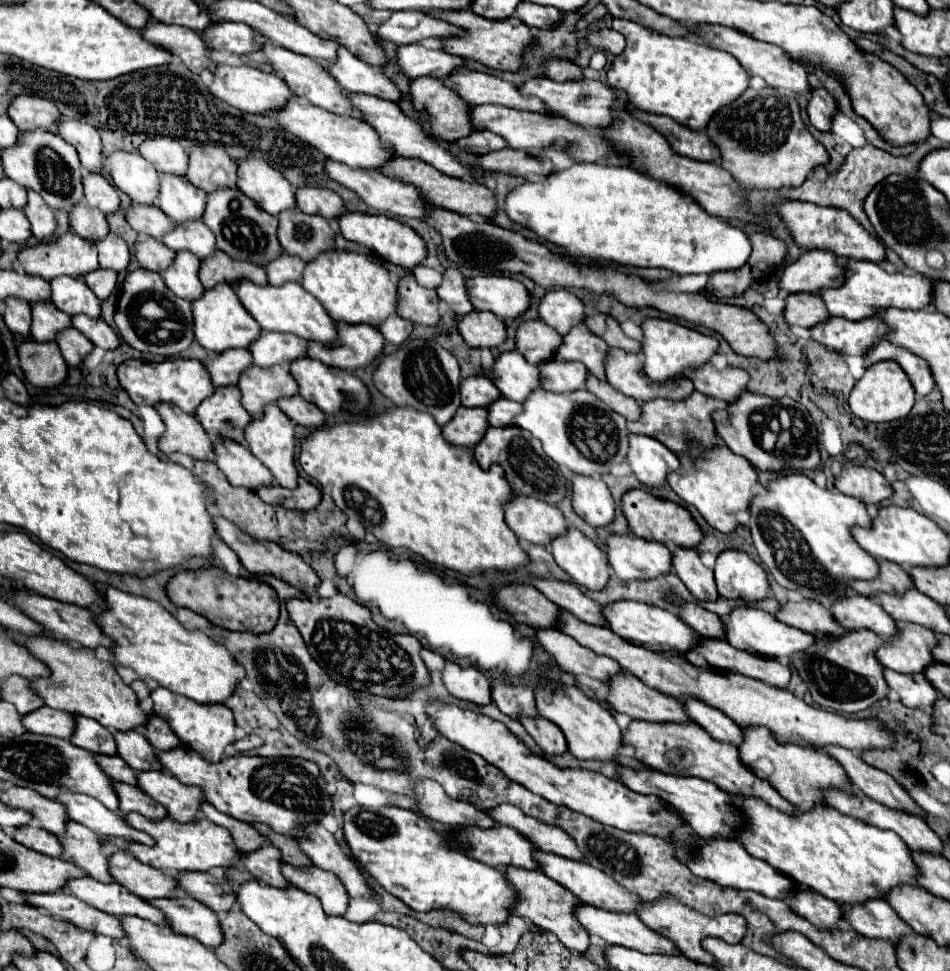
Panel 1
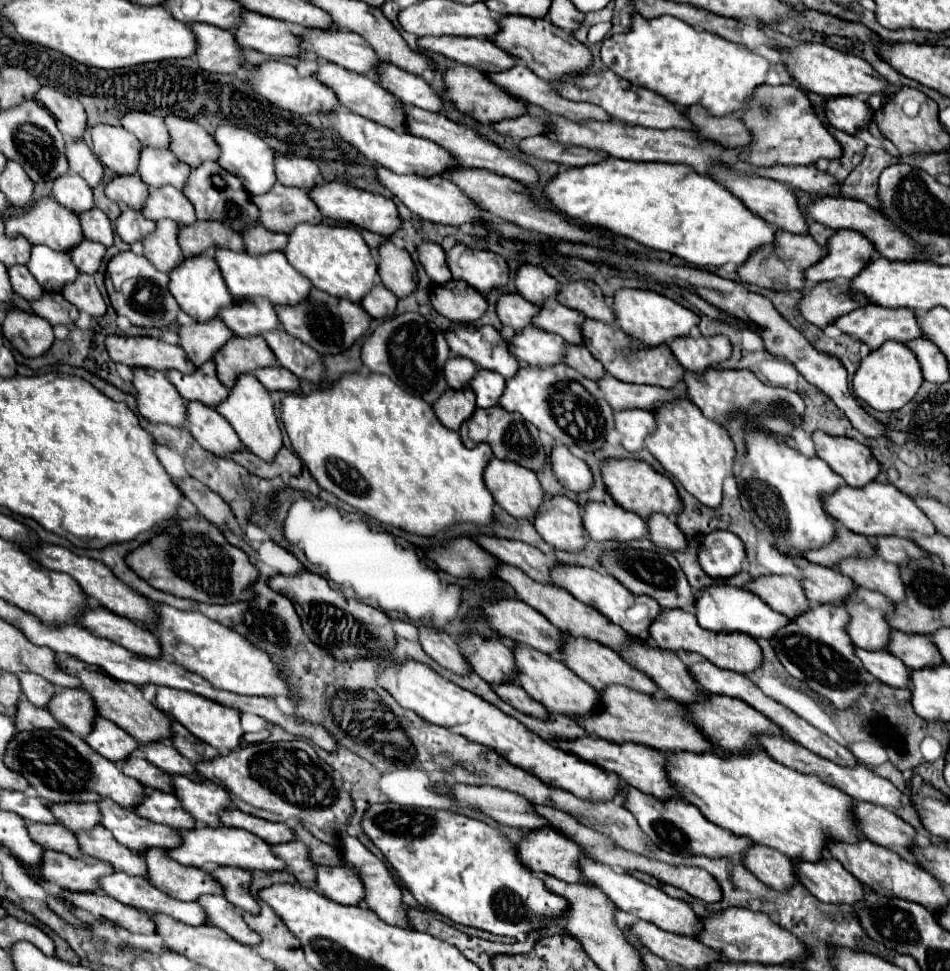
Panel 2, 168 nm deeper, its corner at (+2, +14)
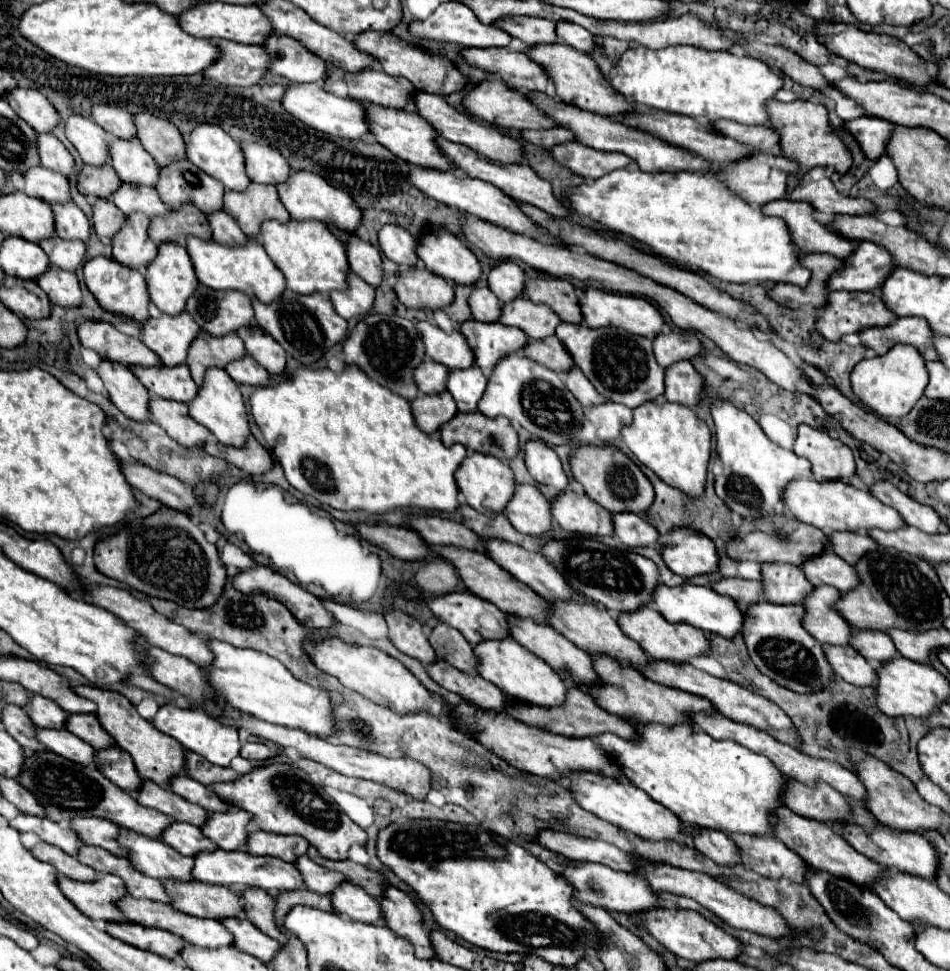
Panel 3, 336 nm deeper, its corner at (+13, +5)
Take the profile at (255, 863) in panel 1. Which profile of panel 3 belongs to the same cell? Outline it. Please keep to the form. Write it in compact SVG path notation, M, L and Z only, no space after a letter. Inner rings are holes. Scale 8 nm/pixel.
M299 857L297 867L301 869L301 875L305 879L305 887L317 893L333 893L337 889L337 885L341 885L345 879L345 875L337 873L337 871L329 871L321 865L317 865L313 859Z

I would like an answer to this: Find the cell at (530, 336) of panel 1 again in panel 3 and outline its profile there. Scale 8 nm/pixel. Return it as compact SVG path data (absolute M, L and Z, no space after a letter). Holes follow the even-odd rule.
M475 287L469 295L469 307L477 321L497 321L501 315L501 305L489 287Z

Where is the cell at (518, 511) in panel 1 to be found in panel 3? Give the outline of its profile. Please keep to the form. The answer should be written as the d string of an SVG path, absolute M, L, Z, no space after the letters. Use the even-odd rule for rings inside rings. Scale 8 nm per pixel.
M471 451L465 457L465 461L461 461L461 465L455 473L455 481L457 481L459 491L465 497L467 505L471 505L475 511L485 513L485 515L501 513L515 491L515 479L513 479L513 471L509 469L509 465L503 461L497 461L495 457L489 457L485 453L477 453L477 451Z

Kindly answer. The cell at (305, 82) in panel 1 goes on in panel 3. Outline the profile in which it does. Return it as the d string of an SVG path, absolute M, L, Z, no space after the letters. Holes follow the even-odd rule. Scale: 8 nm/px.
M365 103L365 107L369 113L367 123L369 123L371 133L393 155L401 157L403 161L407 161L411 165L425 165L431 169L455 169L455 165L449 161L449 157L445 157L445 153L441 153L441 149L435 143L439 133L435 133L435 129L431 125L427 125L427 121L419 113L383 109L381 105L373 105L373 103Z

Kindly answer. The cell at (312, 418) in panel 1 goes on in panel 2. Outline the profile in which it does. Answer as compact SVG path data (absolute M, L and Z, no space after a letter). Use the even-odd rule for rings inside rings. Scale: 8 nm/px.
M274 366L274 368L262 368L258 372L254 372L254 376L270 390L278 390L278 392L286 392L286 394L300 394L300 380L288 372L282 366Z

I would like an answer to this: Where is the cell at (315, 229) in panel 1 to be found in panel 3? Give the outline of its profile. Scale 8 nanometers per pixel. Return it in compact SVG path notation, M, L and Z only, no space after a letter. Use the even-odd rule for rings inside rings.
M251 183L245 193L225 191L223 211L229 213L247 237L255 237L261 233L261 221L277 219L287 223L291 217L283 203L279 201L275 185L257 185Z

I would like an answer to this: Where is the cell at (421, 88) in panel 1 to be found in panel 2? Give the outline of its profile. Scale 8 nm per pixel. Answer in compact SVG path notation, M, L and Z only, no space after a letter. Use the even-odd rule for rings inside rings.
M458 64L458 66L446 68L442 72L442 78L446 84L446 88L444 88L446 98L456 106L458 112L474 118L480 124L494 124L504 118L518 118L524 114L524 102L520 98L514 98L508 92L500 90L496 84L490 82L488 74L478 68L468 68L468 66Z

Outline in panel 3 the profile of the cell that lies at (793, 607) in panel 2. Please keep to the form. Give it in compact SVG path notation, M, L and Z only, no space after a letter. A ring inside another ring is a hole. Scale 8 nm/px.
M723 577L711 585L715 593L731 597L735 605L745 613L749 605L763 601L763 585L759 581L747 581L739 577Z

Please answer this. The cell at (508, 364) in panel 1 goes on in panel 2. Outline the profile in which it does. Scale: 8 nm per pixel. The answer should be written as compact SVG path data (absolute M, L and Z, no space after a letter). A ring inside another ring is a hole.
M456 326L446 332L446 340L450 350L472 360L478 368L502 374L506 380L520 370L520 362L512 356L510 342L492 326L480 326L476 330Z

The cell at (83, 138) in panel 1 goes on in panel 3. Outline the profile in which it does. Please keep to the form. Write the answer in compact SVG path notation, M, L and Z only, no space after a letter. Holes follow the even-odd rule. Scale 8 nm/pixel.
M15 87L3 95L13 111L27 121L37 133L49 133L59 123L59 113L49 105L49 99L35 89Z

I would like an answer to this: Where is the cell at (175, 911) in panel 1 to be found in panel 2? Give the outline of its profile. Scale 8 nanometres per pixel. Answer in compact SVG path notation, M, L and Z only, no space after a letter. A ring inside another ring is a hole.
M200 896L200 900L196 902L204 908L204 914L208 916L208 924L224 930L236 942L250 946L260 942L260 936L244 924L242 914L224 896Z

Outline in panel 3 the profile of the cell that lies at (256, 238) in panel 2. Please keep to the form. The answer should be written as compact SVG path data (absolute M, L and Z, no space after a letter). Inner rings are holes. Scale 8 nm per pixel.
M217 211L217 213L207 215L207 221L211 227L213 239L217 243L237 247L237 245L243 245L247 241L247 235L243 235L237 221L233 221L233 217L229 217L225 211Z

